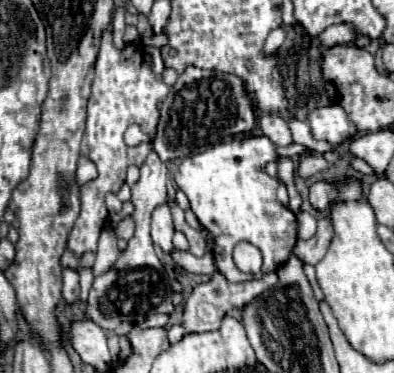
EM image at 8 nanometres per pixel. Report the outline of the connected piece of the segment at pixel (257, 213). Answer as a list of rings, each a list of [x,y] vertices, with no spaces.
[[[265,135],[243,137],[187,157],[175,171],[177,187],[189,197],[193,213],[213,239],[217,271],[231,283],[253,279],[253,275],[241,273],[233,263],[233,247],[239,241],[249,241],[263,253],[263,273],[279,269],[295,247],[297,217],[275,199],[279,181],[265,173],[265,165],[277,159],[277,145]]]

